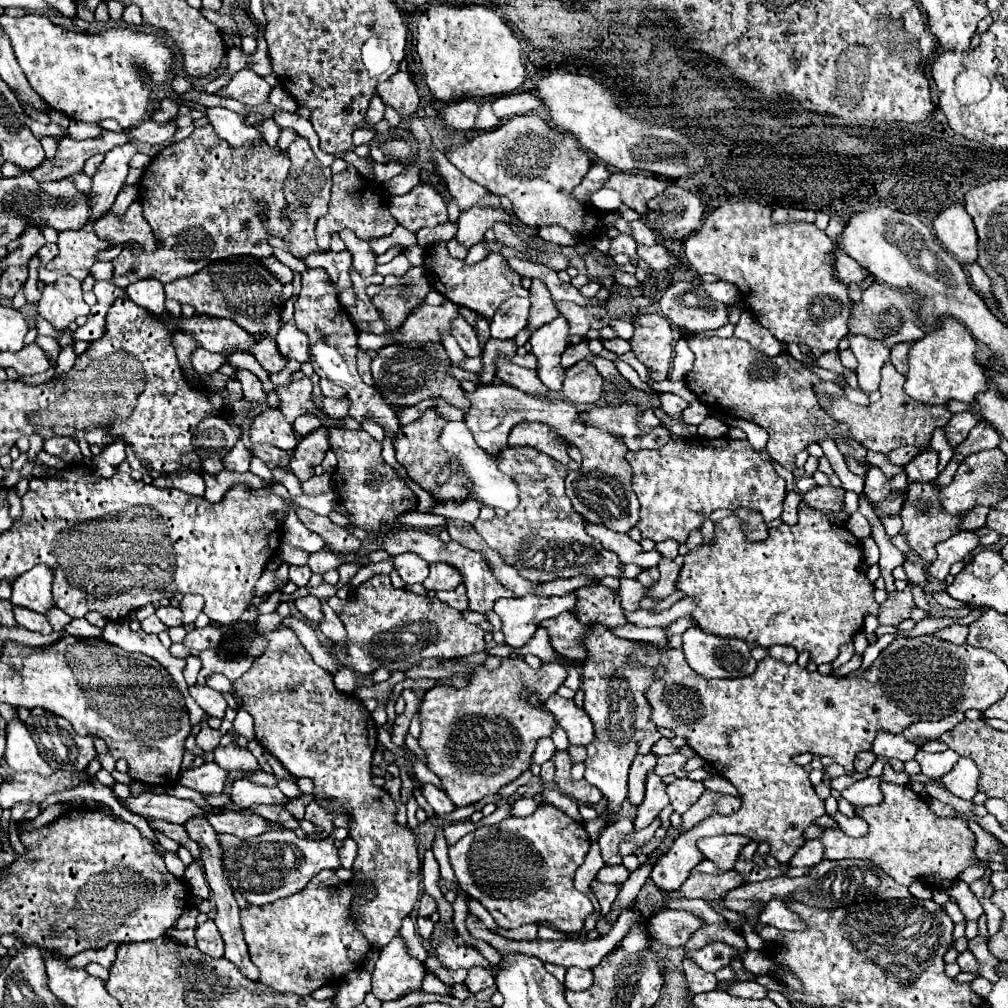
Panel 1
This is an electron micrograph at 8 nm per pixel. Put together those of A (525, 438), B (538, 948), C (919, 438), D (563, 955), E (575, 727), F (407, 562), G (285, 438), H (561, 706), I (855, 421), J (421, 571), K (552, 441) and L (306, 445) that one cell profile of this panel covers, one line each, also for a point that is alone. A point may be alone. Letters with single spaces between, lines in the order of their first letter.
A K
B D
C I
E H
F J
G
L

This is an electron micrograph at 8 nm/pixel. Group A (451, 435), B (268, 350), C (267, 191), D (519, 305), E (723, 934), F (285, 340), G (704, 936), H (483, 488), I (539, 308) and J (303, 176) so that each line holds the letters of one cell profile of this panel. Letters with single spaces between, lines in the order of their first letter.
A H
B
C
D
E G
F
I
J

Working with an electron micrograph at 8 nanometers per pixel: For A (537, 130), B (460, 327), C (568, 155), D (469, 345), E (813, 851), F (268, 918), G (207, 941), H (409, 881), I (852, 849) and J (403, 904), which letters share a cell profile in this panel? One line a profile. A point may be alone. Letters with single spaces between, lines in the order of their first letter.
A C
B D
E
F
G
H J
I

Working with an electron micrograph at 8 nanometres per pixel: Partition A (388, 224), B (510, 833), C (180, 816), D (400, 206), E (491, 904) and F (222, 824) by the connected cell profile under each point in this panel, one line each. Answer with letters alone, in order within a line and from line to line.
A
B E
C
D
F

